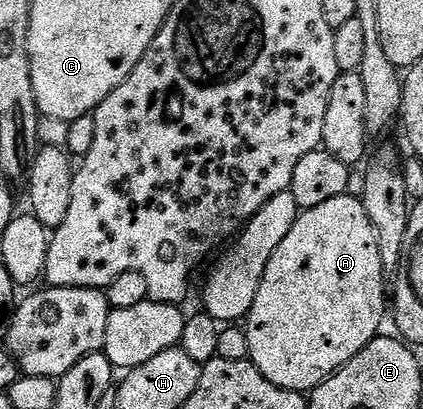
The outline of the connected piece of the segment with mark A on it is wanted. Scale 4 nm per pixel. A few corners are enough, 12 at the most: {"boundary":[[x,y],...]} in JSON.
{"boundary":[[361,197],[299,213],[244,319],[249,361],[314,391],[379,337]]}

